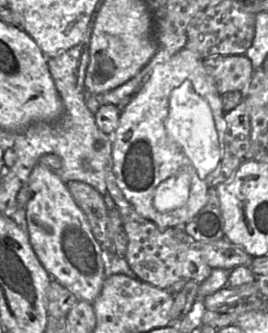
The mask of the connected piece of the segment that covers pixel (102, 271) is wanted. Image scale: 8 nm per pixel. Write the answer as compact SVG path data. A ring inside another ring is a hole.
M40 163L35 165L27 184L31 192L26 205L27 233L34 253L53 280L69 289L79 300L93 303L107 277L107 258L85 214L67 185L48 167Z

